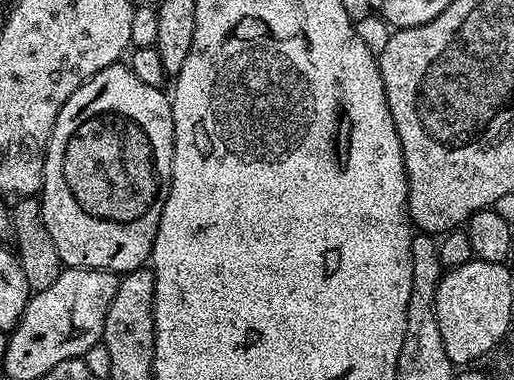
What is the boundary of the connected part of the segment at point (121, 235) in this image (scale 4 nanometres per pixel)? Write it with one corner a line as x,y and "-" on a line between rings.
124,63
99,70
59,110
49,148
39,199
43,222
55,241
65,268
94,268
124,274
146,267
153,255
159,218
173,181
173,109
162,89
147,86

